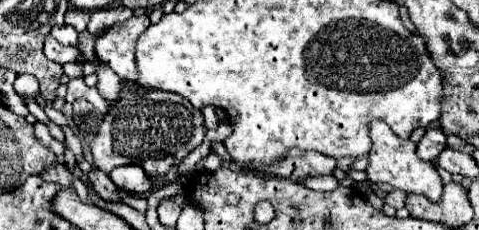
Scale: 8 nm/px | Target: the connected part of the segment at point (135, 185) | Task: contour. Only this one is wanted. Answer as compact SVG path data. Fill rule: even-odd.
M139 165L115 167L109 173L109 177L117 187L123 187L131 193L149 193L153 187L153 181L147 175L143 175L143 169Z

